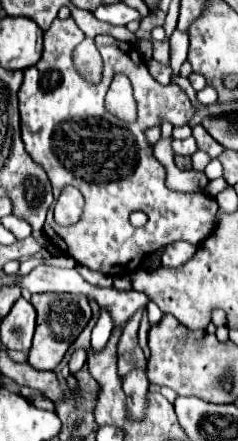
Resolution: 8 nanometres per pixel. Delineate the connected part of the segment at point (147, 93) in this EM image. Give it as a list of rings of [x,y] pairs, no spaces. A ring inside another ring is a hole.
[[[55,18],[51,28],[45,32],[45,42],[43,42],[43,56],[41,60],[23,70],[25,78],[23,84],[17,92],[19,96],[19,116],[21,116],[21,138],[25,144],[27,154],[45,168],[53,192],[61,192],[63,186],[75,186],[81,190],[85,198],[85,208],[77,224],[71,226],[57,226],[53,220],[53,212],[47,214],[45,222],[45,235],[50,243],[54,243],[62,253],[77,260],[77,264],[83,264],[91,270],[97,270],[107,276],[117,276],[117,274],[129,274],[141,266],[145,256],[153,254],[155,250],[167,246],[169,242],[175,240],[187,240],[187,242],[201,242],[209,232],[213,230],[215,224],[215,214],[217,214],[217,202],[205,194],[183,194],[183,192],[171,192],[165,186],[165,168],[153,160],[153,148],[145,140],[145,130],[151,126],[161,126],[163,120],[171,122],[173,126],[183,126],[191,120],[195,114],[195,108],[191,100],[185,96],[185,92],[177,84],[161,86],[147,70],[145,60],[141,58],[139,50],[133,44],[119,42],[111,36],[97,36],[95,46],[103,56],[103,80],[99,84],[89,84],[85,82],[73,68],[71,54],[73,48],[85,38],[81,28],[75,24],[73,18],[61,20]],[[121,72],[131,80],[135,102],[137,102],[137,122],[125,124],[119,122],[115,116],[109,116],[109,112],[103,108],[103,98],[105,92],[113,80],[113,76]],[[135,210],[143,210],[149,220],[143,228],[135,228],[129,222],[129,214]]]

